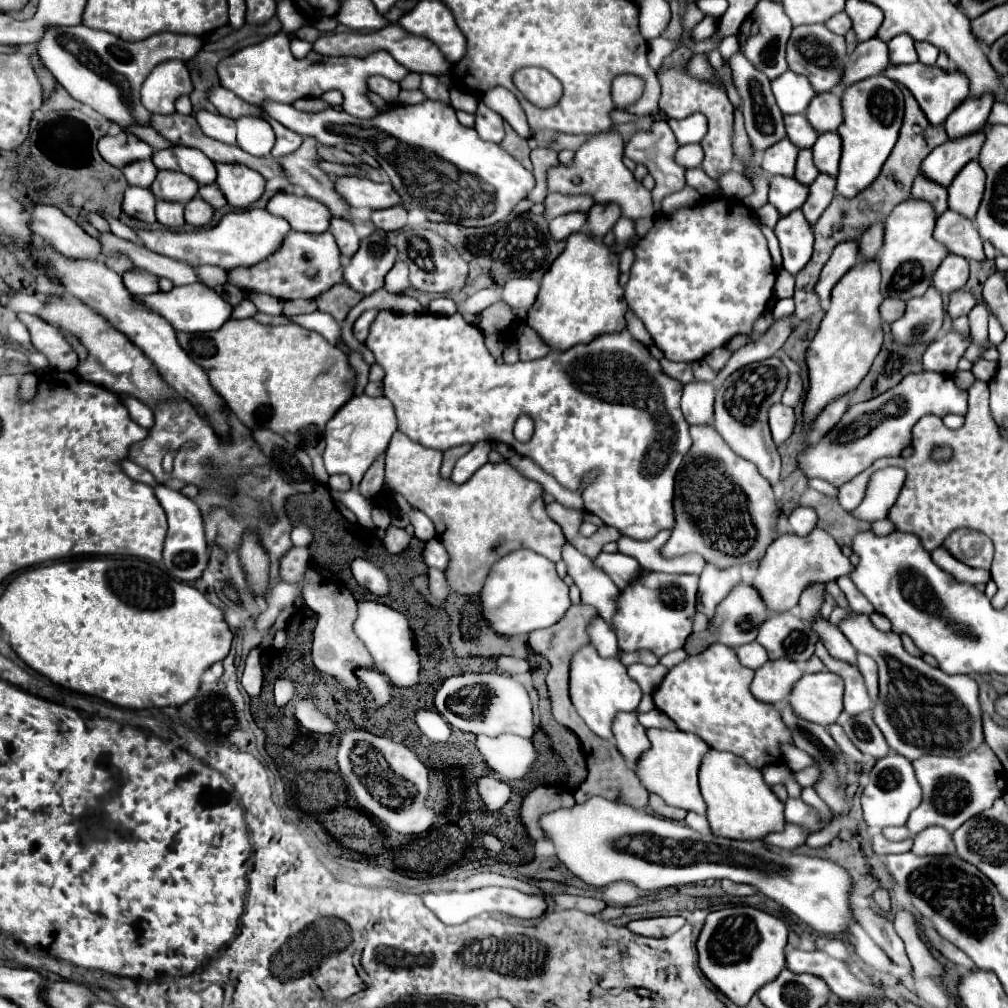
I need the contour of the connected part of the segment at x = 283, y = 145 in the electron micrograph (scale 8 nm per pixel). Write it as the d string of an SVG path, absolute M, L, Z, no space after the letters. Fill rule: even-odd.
M266 115L266 121L272 125L272 129L274 129L274 133L276 133L276 145L274 145L274 149L272 149L272 155L274 155L276 159L294 153L294 151L302 145L302 137L300 137L298 133L292 133L292 131L284 129L278 121L274 121L274 119L268 115Z

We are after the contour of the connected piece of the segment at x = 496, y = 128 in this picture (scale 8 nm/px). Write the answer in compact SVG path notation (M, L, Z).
M480 95L478 97L478 111L476 111L476 131L484 141L500 143L504 139L504 121L500 119L498 113L490 111L486 105L482 105Z

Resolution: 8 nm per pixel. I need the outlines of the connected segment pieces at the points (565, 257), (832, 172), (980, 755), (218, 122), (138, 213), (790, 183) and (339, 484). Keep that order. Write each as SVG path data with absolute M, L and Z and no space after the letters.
M574 233L566 241L562 255L542 277L536 303L528 311L526 323L540 333L540 339L556 351L590 343L602 333L620 333L626 329L624 289L618 285L618 255L604 243L596 243L586 233Z
M838 133L818 135L818 139L812 147L812 153L814 153L814 165L820 173L830 175L830 177L838 175L838 161L840 161L840 153L842 153Z
M980 745L964 757L926 755L912 761L912 765L916 771L916 779L924 791L920 807L910 813L906 823L912 833L920 833L930 825L940 825L946 831L954 833L964 821L992 807L992 801L1006 789L1006 771L988 745Z
M208 111L196 113L196 119L204 135L228 145L236 145L236 123L232 119L220 117L218 113L208 113Z
M128 187L124 193L124 201L122 201L122 211L128 217L134 217L142 223L156 223L154 217L154 205L156 199L152 197L152 193L148 189L140 189L140 187Z
M770 177L770 193L768 203L776 207L780 217L792 213L794 209L800 209L806 201L808 187L800 185L792 177Z
M330 475L328 487L330 487L332 491L350 491L352 483L350 483L350 477L344 477L344 475Z

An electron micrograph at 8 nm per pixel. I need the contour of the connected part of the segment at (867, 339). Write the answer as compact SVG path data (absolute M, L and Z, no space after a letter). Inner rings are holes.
M876 259L860 261L858 265L854 265L832 289L830 307L806 351L808 391L802 411L804 429L814 423L814 419L826 405L854 391L868 373L876 353L882 347L882 319L878 315L878 305L882 303L882 299L880 269L876 265Z

